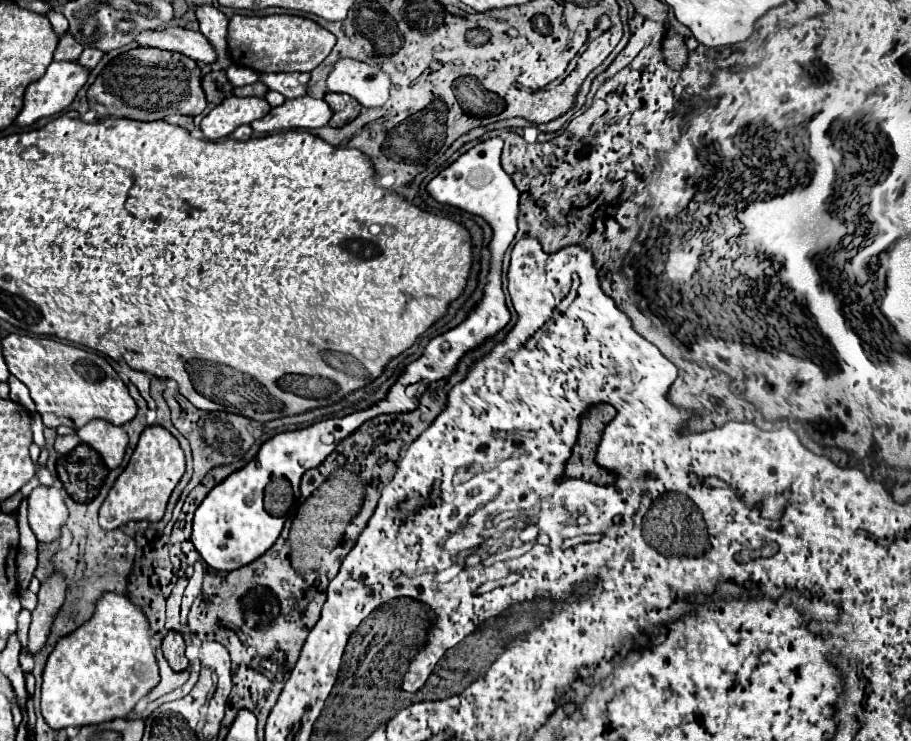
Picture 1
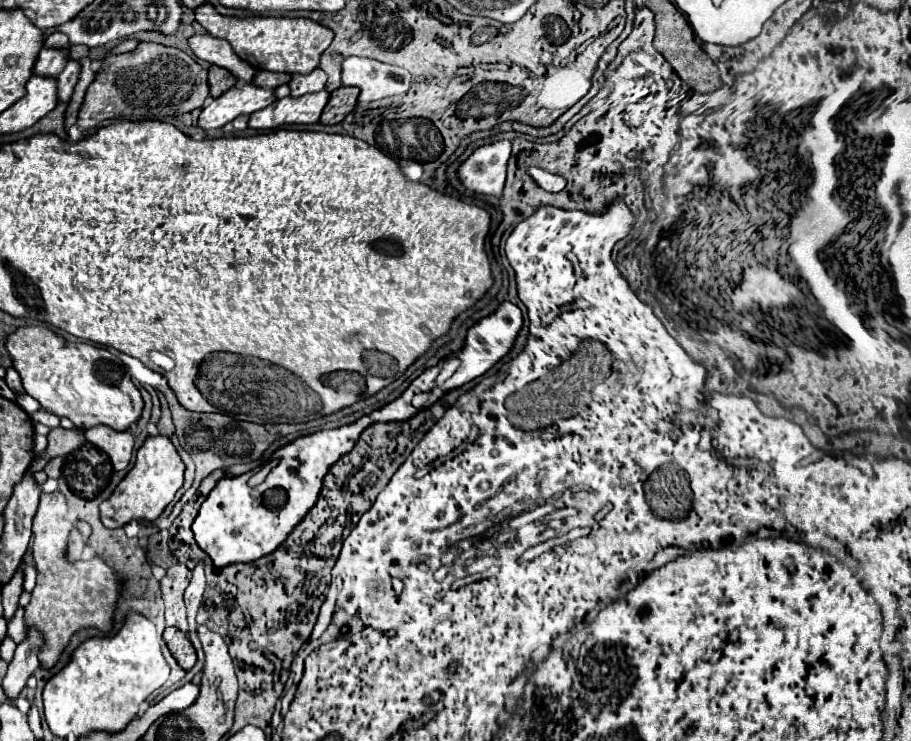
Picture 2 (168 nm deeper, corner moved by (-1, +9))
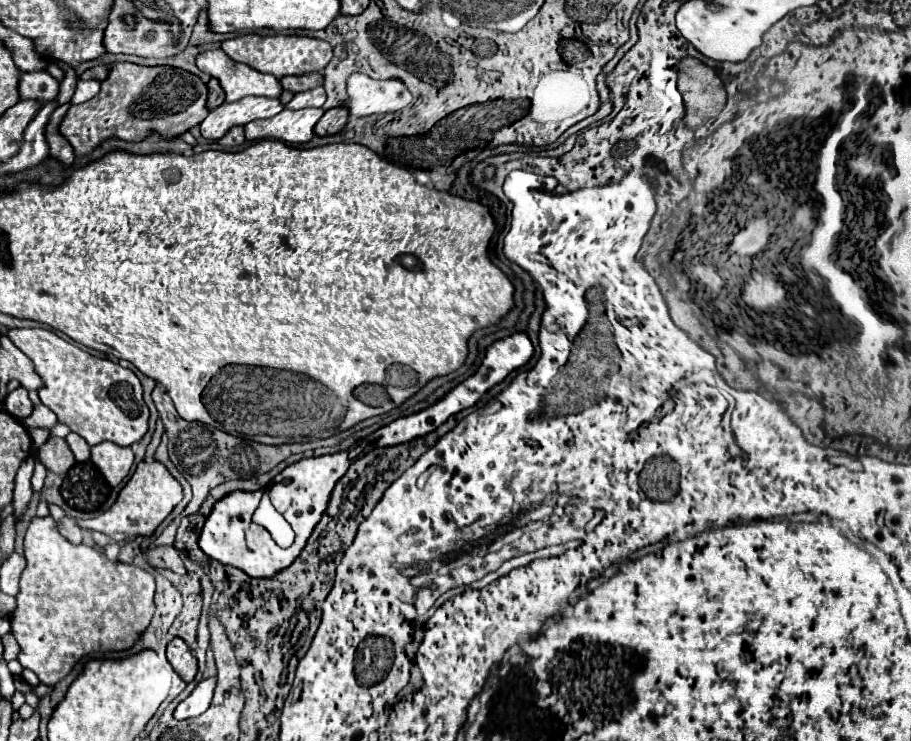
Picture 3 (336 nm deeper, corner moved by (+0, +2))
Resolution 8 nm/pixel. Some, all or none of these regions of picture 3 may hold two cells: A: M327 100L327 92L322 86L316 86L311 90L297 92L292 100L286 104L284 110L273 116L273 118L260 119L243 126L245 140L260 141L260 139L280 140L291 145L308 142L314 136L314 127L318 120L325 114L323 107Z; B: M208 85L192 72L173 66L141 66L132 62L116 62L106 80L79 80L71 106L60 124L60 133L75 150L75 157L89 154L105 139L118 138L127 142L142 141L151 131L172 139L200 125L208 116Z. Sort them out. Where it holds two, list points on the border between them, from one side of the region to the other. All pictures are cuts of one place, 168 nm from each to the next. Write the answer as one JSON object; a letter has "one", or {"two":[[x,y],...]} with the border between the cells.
{"A":{"two":[[285,107],[292,109],[308,106],[322,107]]},"B":{"two":[[102,81],[99,91],[95,95],[85,101],[71,105]]}}

